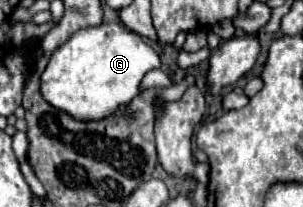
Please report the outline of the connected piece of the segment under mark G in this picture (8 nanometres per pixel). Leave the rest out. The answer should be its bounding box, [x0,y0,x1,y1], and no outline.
[41,23,159,119]

